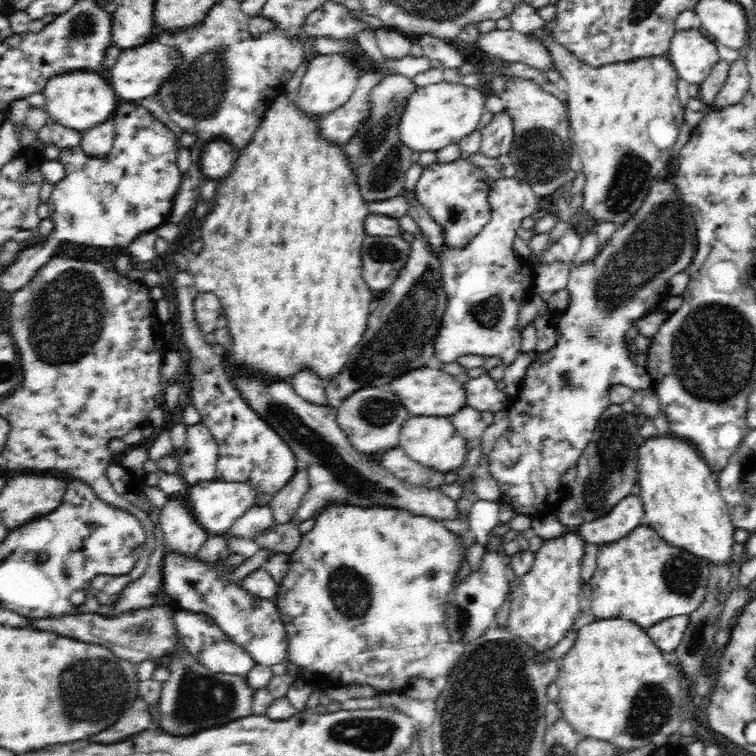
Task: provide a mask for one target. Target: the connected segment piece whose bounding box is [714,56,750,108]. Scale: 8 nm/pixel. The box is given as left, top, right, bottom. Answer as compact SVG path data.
M743 56L736 62L730 62L730 70L728 70L726 82L724 82L720 92L716 95L715 105L721 108L738 104L748 92L749 80L750 75Z

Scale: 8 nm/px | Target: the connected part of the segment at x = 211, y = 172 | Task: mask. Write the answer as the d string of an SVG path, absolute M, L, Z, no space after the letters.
M211 140L199 154L199 166L204 176L208 178L224 178L233 168L239 155L225 140Z

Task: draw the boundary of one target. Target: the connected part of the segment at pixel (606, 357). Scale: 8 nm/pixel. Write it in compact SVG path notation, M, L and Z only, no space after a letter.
M658 180L658 182L651 185L642 206L634 213L634 216L627 223L616 228L615 233L605 242L605 245L596 256L571 268L566 288L571 296L569 305L565 308L564 312L552 315L550 320L552 324L551 328L555 330L557 336L557 343L550 350L539 352L539 357L534 358L534 362L528 366L523 383L521 384L521 390L510 402L508 407L509 425L507 426L507 430L504 436L496 439L495 445L488 455L490 475L495 479L501 489L502 497L499 503L511 507L514 516L531 516L534 513L554 513L556 508L558 508L558 504L569 496L570 485L562 483L562 476L566 476L566 472L570 472L570 468L577 467L578 460L580 460L586 445L593 439L594 431L596 430L598 421L601 419L602 413L611 406L609 393L612 386L615 384L623 384L624 386L629 386L635 392L652 387L652 379L650 379L647 369L645 367L640 368L635 366L632 343L627 343L625 337L628 330L633 328L634 320L638 320L640 316L648 315L653 310L659 308L657 303L660 296L669 293L670 278L690 266L696 252L697 242L695 222L691 211L692 208L680 198L674 183L670 184L666 180Z

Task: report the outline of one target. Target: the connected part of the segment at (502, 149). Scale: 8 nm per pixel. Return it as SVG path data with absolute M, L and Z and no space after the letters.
M505 111L494 113L491 121L482 128L480 150L488 158L508 155L513 141L512 119Z

